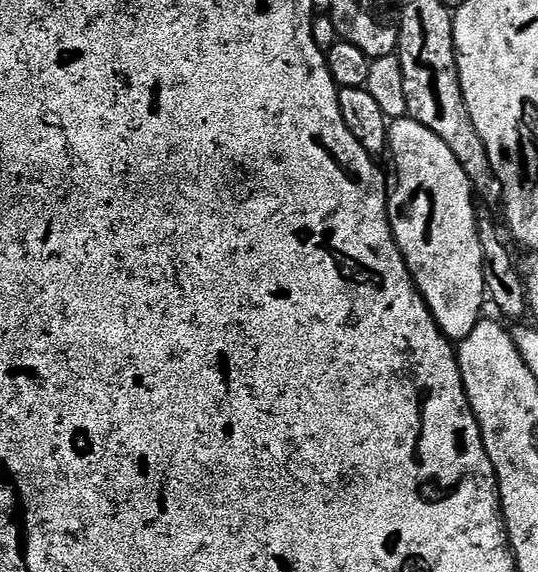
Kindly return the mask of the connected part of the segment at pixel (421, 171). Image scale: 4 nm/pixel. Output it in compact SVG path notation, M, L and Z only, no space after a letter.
M406 115L400 117L400 121L392 120L389 125L389 157L390 160L395 160L395 173L399 178L393 181L393 188L390 190L387 199L387 218L391 224L395 241L399 245L401 255L406 259L411 277L415 280L415 286L419 288L419 293L423 296L423 300L430 307L431 313L435 317L435 322L438 323L439 328L452 342L458 343L463 338L468 337L473 331L473 327L479 324L481 320L479 312L483 309L483 301L485 305L487 291L487 284L483 278L483 252L481 251L481 239L479 238L479 222L477 220L477 212L475 213L477 198L472 190L471 181L461 167L461 163L457 163L457 155L453 155L453 151L449 151L449 147L445 147L445 143L441 143L441 139L437 139L437 135L433 135L433 131L429 131L429 127L417 123L413 118Z

